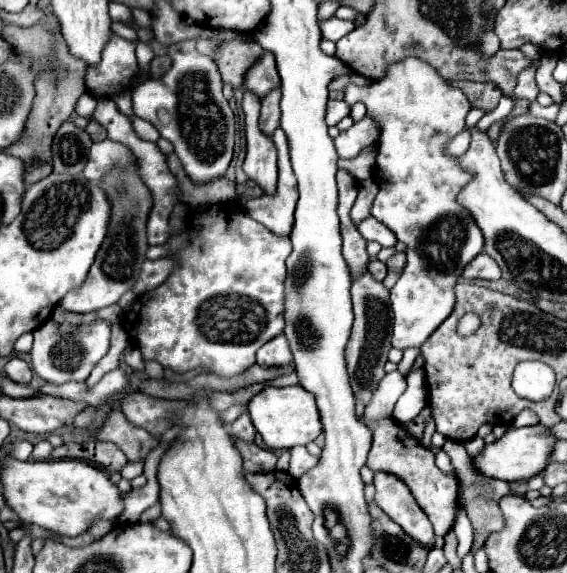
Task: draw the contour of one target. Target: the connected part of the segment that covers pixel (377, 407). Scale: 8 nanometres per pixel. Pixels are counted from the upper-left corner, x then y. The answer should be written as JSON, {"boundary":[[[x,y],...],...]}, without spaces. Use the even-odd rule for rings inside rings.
{"boundary":[[[388,372],[380,380],[376,394],[372,394],[372,402],[368,402],[368,406],[364,410],[366,418],[378,420],[378,418],[384,418],[388,414],[392,416],[392,408],[404,390],[406,390],[404,376],[400,372]]]}

